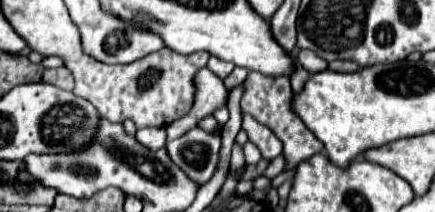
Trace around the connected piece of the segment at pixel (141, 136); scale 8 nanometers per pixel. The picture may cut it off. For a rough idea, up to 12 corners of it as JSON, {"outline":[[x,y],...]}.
{"outline":[[139,129],[135,139],[157,151],[165,145],[165,129]]}

